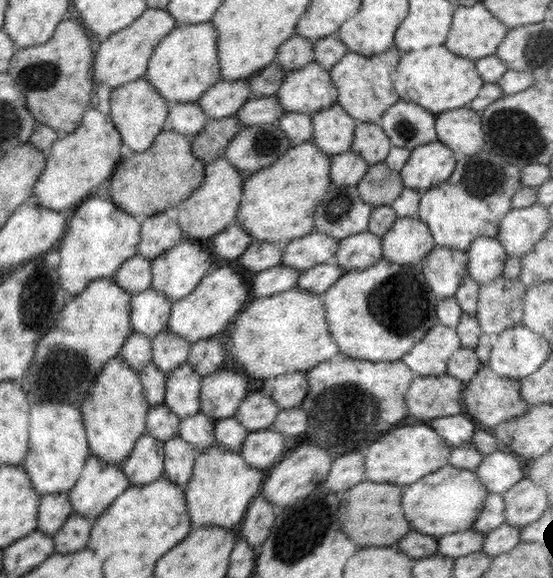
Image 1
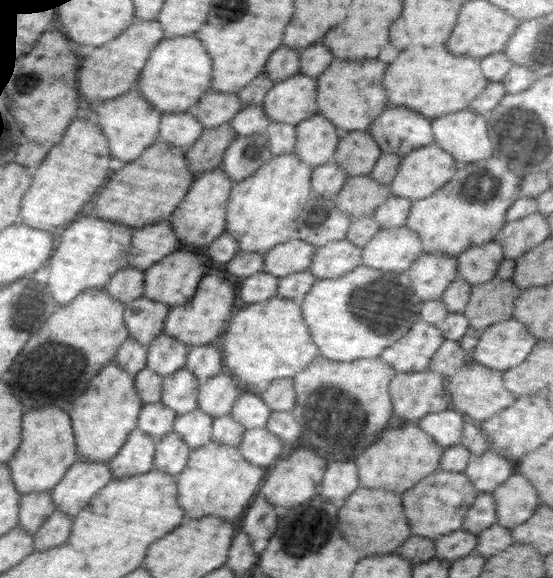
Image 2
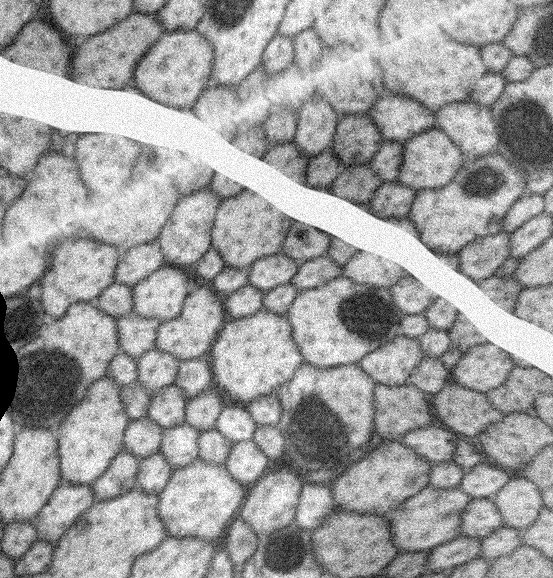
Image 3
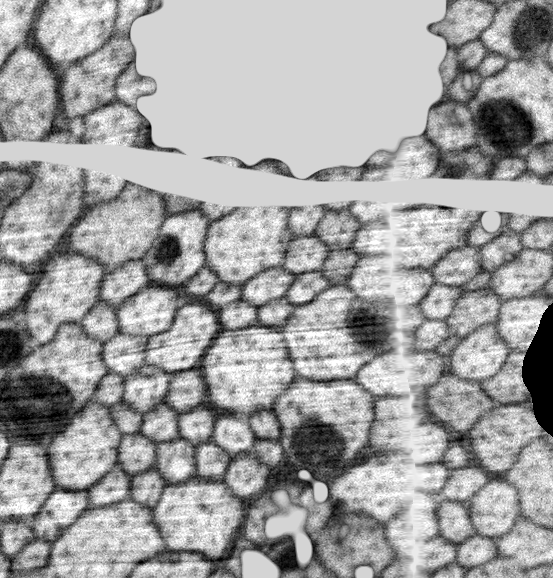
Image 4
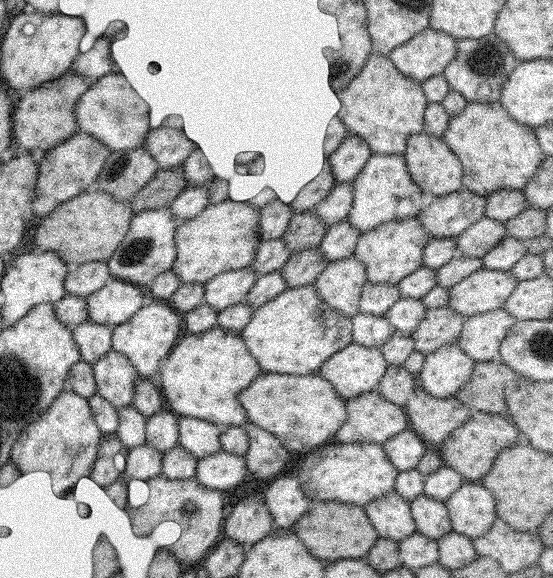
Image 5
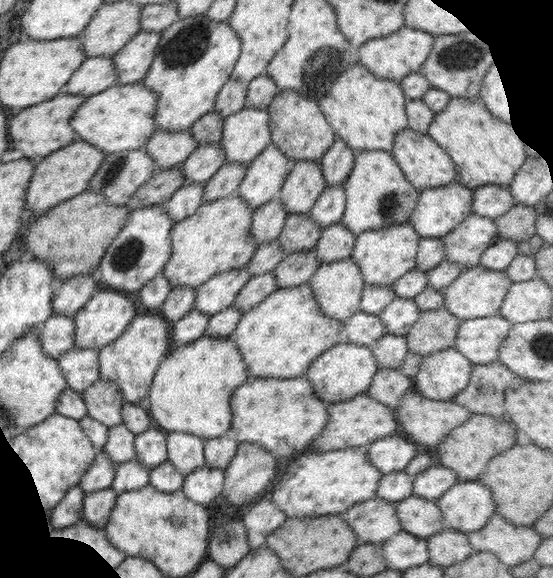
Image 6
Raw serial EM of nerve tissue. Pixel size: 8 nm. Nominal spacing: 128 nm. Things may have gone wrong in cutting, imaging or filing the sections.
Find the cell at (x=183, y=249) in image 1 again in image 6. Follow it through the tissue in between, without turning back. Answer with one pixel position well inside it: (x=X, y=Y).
(x=104, y=319)

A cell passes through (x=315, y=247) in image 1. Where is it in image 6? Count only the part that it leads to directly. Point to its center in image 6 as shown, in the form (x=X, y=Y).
(x=218, y=293)

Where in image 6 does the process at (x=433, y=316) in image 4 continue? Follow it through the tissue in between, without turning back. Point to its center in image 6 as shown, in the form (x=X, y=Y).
(x=398, y=318)

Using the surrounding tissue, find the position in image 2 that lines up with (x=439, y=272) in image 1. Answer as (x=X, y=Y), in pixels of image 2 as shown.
(x=435, y=273)

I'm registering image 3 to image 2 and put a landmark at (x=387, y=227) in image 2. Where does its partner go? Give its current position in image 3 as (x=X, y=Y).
(x=397, y=213)

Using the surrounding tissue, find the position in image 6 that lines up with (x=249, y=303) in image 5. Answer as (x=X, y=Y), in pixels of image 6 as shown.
(x=253, y=299)

